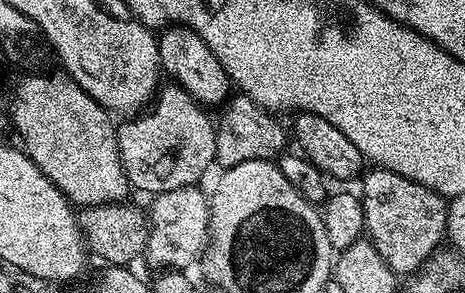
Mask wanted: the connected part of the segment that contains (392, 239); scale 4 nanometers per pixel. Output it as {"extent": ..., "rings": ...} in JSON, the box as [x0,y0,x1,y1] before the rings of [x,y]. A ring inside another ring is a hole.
{"extent":[360,167,449,275],"rings":[[[373,167],[364,174],[365,190],[360,190],[365,208],[365,228],[375,251],[398,275],[411,275],[422,263],[438,252],[437,245],[446,236],[445,220],[449,214],[446,198],[390,169]]]}

